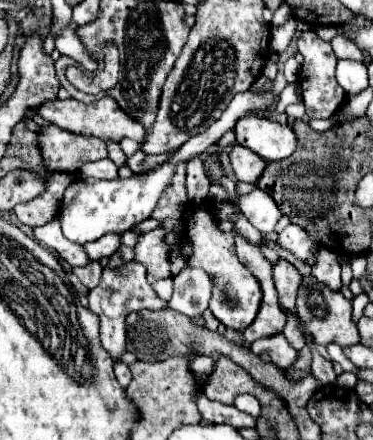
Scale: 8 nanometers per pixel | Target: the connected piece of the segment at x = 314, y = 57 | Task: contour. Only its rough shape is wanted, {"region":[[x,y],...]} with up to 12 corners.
{"region":[[314,31],[298,37],[306,115],[328,119],[346,99],[338,57]]}

